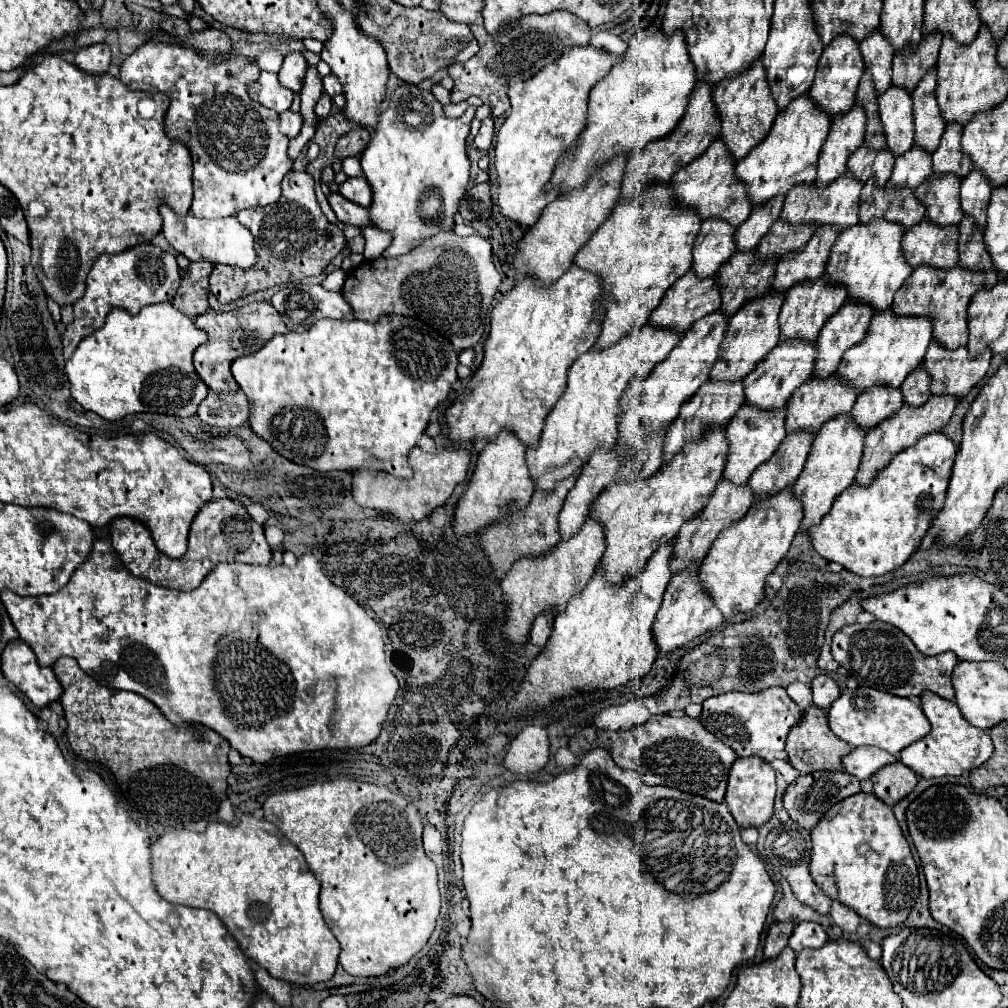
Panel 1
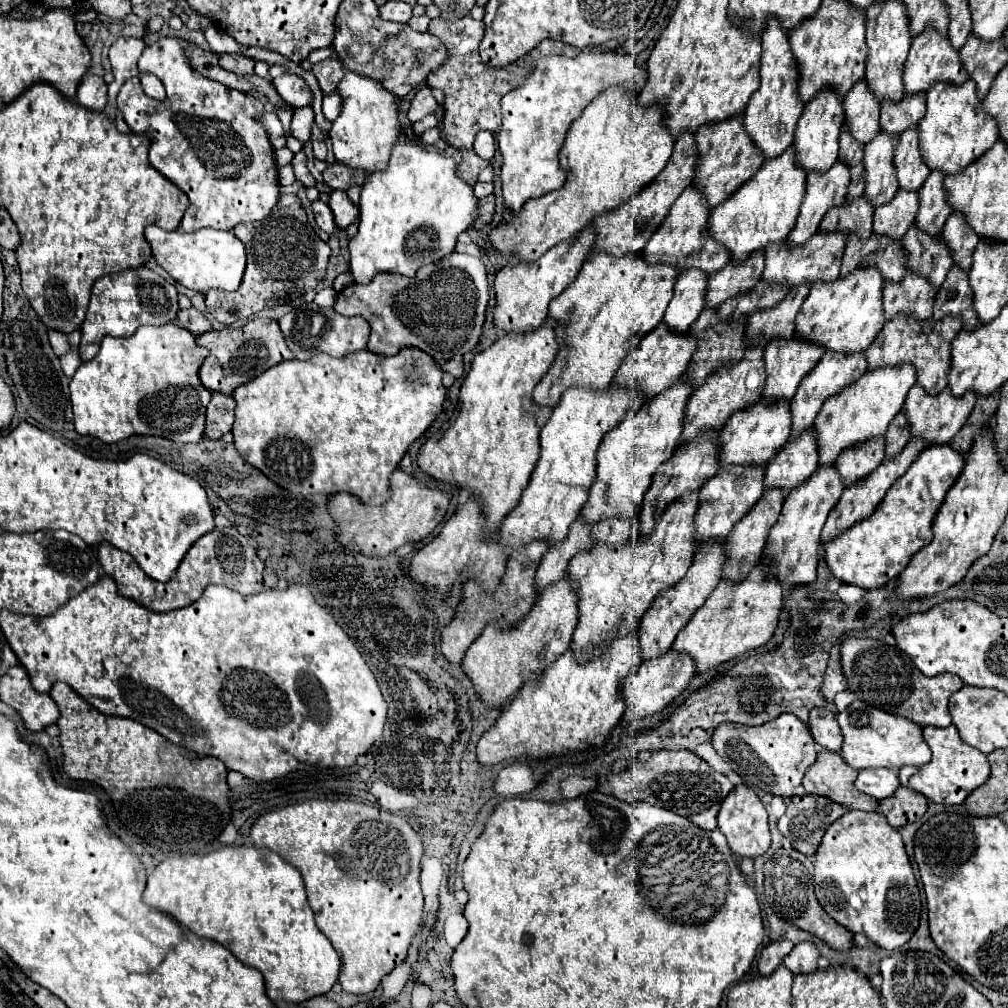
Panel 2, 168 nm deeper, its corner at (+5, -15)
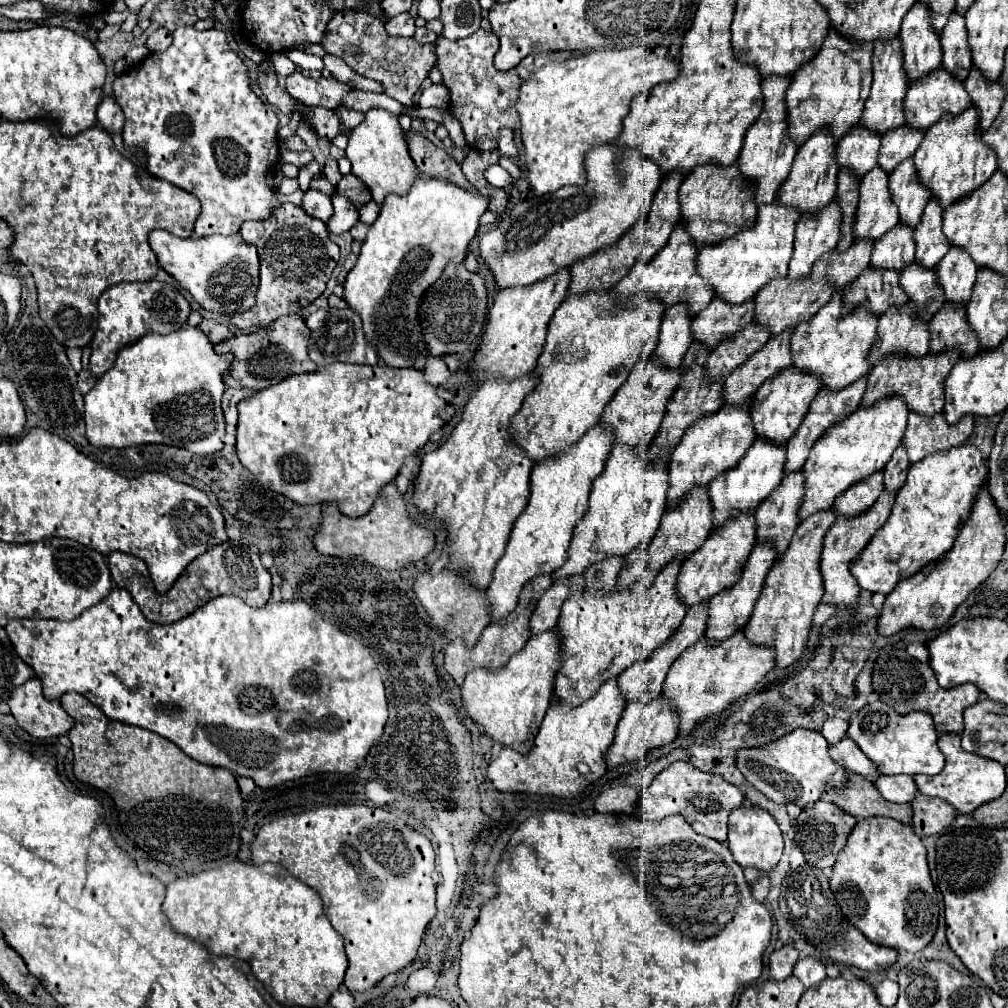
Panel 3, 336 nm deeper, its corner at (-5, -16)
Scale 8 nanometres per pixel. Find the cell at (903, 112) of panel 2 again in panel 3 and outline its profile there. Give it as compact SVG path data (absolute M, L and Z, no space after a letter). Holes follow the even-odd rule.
M900 126L896 132L888 132L888 136L882 136L882 146L878 150L878 166L890 174L900 162L910 158L918 144L922 142L924 132L912 132L908 126Z

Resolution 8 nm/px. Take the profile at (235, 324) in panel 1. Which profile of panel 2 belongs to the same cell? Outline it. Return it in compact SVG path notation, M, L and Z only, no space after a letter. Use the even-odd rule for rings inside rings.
M256 317L238 329L222 329L222 331L212 329L204 335L198 335L196 343L210 351L210 355L204 359L198 371L202 385L212 393L218 391L224 395L230 395L238 385L258 377L268 367L286 359L294 359L292 351L288 349L282 337L278 323L268 317Z

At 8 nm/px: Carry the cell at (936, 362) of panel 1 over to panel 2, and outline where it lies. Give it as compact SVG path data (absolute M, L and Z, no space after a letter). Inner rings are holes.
M918 383L910 389L906 403L904 403L904 413L908 415L908 421L912 425L912 435L924 437L924 441L932 443L950 443L950 439L960 431L960 427L966 423L972 407L976 403L976 393L974 391L966 391L966 395L956 397L952 395L950 387L942 389L938 395L930 395L924 391L924 387L920 387Z

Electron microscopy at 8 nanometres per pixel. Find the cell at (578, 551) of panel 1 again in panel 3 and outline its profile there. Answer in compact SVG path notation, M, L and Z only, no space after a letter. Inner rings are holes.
M556 630L532 636L526 646L514 654L508 664L500 670L480 670L470 672L462 684L462 700L466 708L466 716L472 718L482 732L500 742L502 746L510 746L520 754L526 754L532 748L534 738L538 734L540 722L550 706L554 676L560 666L560 636Z

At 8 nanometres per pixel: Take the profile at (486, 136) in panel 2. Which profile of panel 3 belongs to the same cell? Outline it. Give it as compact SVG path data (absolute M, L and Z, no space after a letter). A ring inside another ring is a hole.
M502 130L502 132L500 132L498 150L500 150L504 156L510 156L510 158L514 158L514 156L518 154L518 146L516 146L514 132L512 132L512 130Z

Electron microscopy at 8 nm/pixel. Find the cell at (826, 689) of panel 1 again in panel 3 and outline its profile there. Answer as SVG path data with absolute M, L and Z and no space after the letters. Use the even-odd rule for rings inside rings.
M844 738L840 740L838 744L830 746L830 758L842 766L846 772L852 772L852 774L860 774L860 776L866 776L870 782L876 782L876 778L880 776L880 770L878 766L868 760L860 748L856 744L852 744L850 738Z

